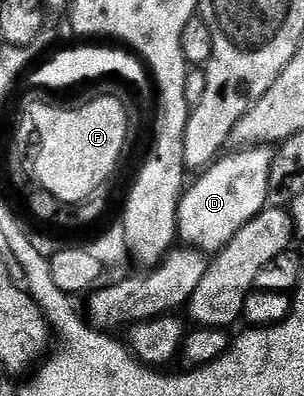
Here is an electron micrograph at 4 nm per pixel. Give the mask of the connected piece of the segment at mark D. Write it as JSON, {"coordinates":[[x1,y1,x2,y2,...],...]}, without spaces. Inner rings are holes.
{"coordinates":[[255,146,252,150,229,154,206,167,196,177,200,178,184,189,179,200,179,238,187,241,184,243,190,249,207,256,223,250,225,244,229,244,229,240,233,240,233,236,267,206,269,168,275,159,274,153,263,146]]}

